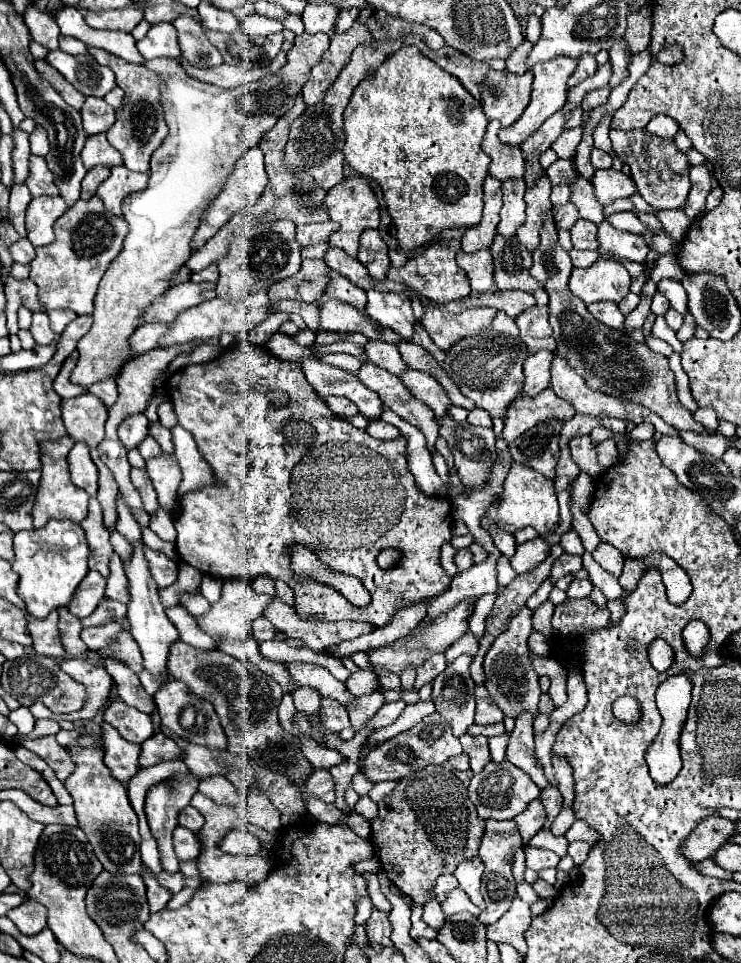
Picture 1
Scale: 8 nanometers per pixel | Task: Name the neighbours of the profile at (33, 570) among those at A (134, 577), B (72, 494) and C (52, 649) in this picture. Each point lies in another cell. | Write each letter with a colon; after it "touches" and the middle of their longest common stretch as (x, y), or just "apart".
A: apart
B: touches (58, 520)
C: touches (41, 617)

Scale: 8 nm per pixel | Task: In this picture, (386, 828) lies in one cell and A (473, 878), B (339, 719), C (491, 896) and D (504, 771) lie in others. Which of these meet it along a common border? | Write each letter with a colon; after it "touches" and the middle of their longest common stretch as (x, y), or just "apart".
A: touches (462, 862)
B: apart
C: touches (481, 838)
D: touches (476, 809)

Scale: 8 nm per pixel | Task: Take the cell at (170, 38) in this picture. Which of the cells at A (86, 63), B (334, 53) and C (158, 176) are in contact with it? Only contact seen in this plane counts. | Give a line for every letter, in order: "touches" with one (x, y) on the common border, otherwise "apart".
A: apart
B: apart
C: touches (162, 56)

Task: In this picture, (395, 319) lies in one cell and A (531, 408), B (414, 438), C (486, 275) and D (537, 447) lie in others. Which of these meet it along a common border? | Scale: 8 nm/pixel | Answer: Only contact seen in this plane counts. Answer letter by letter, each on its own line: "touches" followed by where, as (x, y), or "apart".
A: apart
B: apart
C: apart
D: apart

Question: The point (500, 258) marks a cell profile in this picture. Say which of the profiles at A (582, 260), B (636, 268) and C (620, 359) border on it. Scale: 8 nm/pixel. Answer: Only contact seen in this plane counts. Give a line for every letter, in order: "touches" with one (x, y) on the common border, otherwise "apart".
A: apart
B: apart
C: touches (538, 280)

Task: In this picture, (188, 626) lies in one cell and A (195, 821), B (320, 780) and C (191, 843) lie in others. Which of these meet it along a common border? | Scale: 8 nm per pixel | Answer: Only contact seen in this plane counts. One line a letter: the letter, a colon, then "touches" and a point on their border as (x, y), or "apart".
A: apart
B: apart
C: apart

